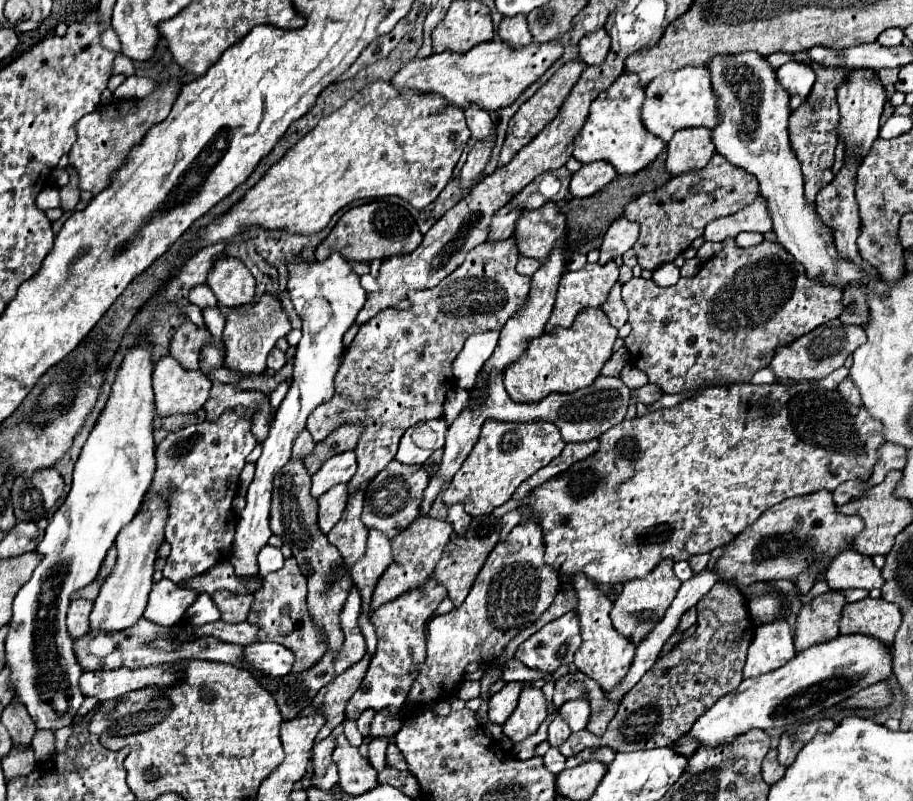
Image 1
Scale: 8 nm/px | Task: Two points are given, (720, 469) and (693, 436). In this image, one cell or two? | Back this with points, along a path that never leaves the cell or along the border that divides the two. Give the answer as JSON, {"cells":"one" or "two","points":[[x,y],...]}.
{"cells":"one","points":[[699,459]]}

